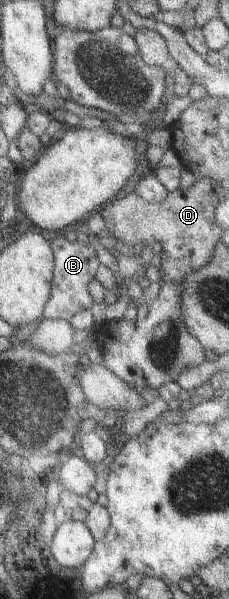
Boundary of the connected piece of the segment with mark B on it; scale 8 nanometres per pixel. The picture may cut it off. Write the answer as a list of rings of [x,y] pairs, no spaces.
[[[58,236],[49,242],[53,251],[53,270],[51,271],[50,293],[42,310],[42,319],[69,319],[80,310],[92,309],[87,284],[93,280],[100,265],[96,252],[90,243],[68,242],[64,236]]]

